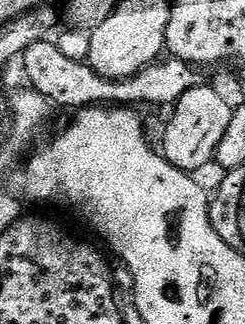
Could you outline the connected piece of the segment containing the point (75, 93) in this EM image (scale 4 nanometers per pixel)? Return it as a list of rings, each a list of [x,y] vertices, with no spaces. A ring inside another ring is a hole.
[[[47,38],[36,42],[36,46],[28,46],[20,57],[20,65],[26,71],[26,80],[33,91],[50,101],[51,105],[62,108],[81,110],[87,106],[138,106],[134,104],[167,104],[173,106],[188,90],[199,87],[199,69],[195,65],[176,60],[162,58],[140,70],[127,80],[109,80],[96,70],[92,70],[89,62],[81,60],[72,62],[72,58],[60,54],[57,43]]]

